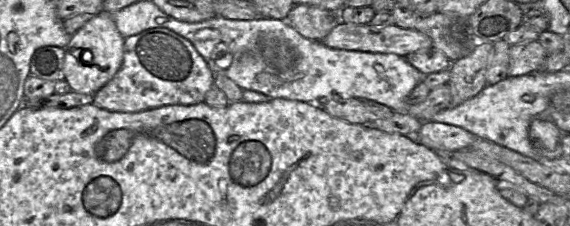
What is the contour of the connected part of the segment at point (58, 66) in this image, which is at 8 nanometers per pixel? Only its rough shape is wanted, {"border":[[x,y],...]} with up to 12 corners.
{"border":[[45,46],[30,61],[30,73],[64,80],[65,48]]}

